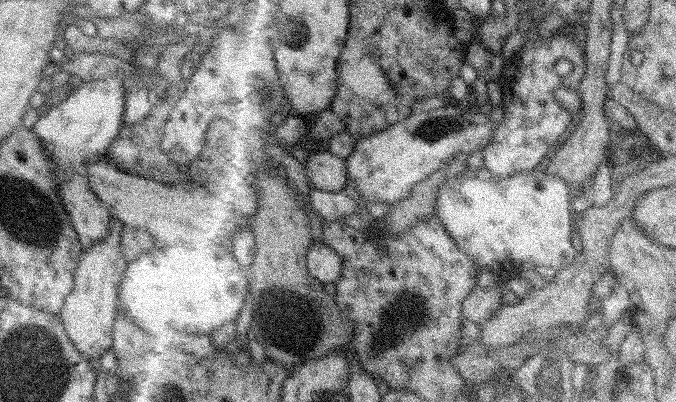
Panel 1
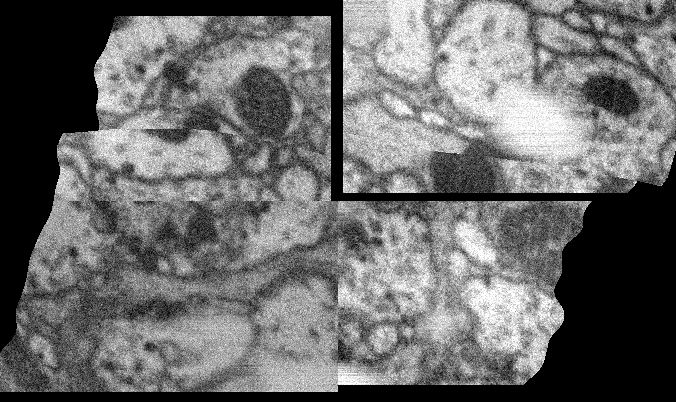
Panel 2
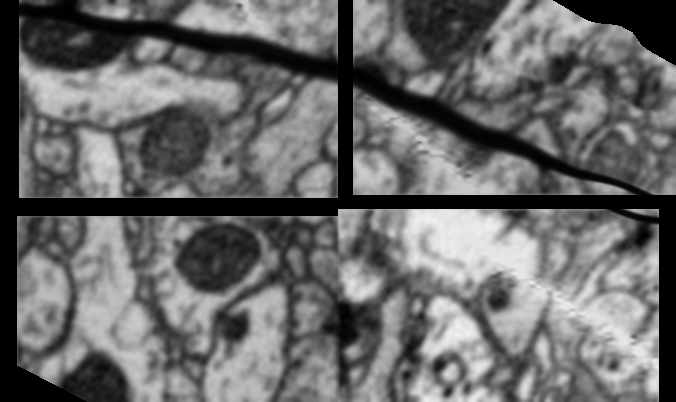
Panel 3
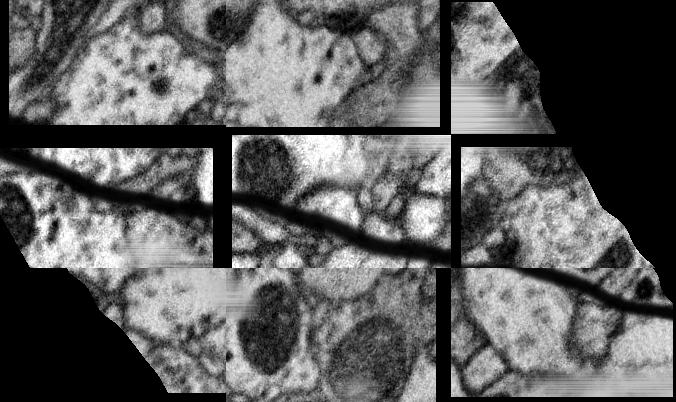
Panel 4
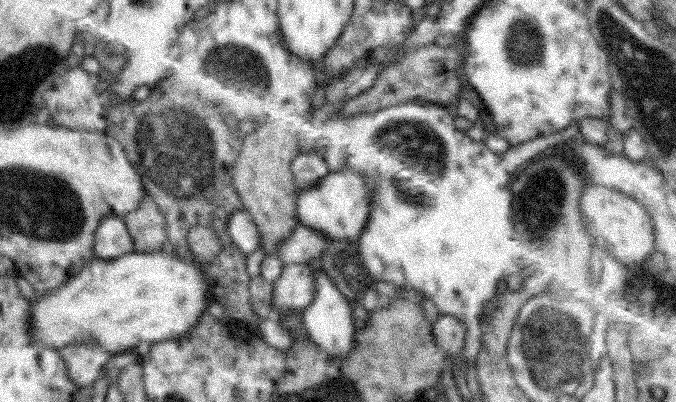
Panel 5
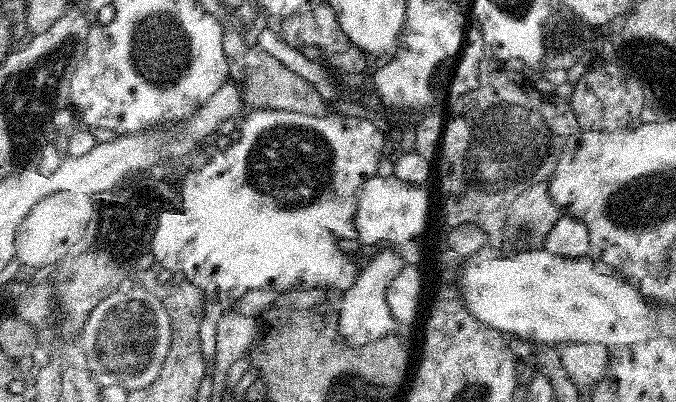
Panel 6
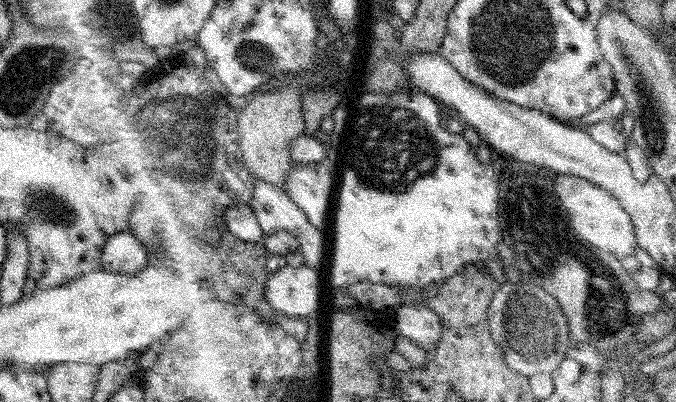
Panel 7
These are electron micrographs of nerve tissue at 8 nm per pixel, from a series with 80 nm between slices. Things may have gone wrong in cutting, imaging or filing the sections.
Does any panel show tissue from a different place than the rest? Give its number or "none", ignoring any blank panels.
none

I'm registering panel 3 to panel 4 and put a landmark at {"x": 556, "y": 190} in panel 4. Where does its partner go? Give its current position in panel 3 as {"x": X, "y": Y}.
{"x": 375, "y": 5}

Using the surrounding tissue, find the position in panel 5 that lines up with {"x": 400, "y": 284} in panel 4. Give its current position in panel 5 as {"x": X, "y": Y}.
{"x": 220, "y": 213}

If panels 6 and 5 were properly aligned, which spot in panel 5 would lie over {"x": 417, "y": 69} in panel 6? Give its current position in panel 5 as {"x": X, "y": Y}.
{"x": 274, "y": 60}

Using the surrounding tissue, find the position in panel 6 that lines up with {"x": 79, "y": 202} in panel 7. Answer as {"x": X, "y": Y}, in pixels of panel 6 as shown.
{"x": 613, "y": 193}

